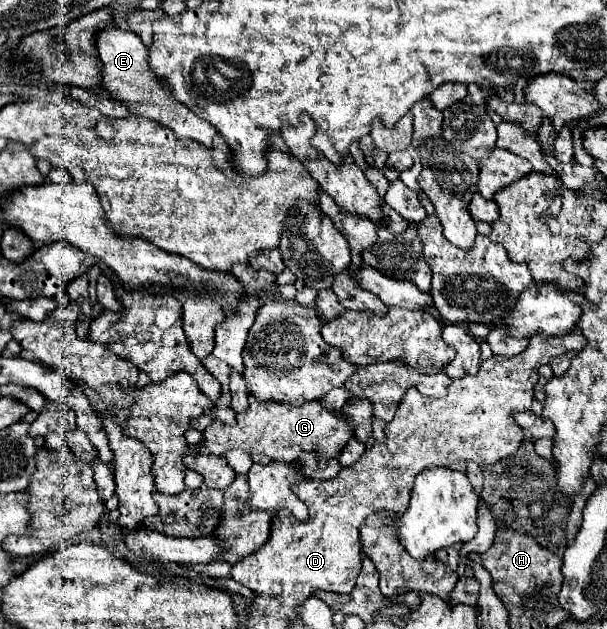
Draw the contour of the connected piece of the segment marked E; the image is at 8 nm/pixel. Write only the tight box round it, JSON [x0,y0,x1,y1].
[95,25,217,147]

